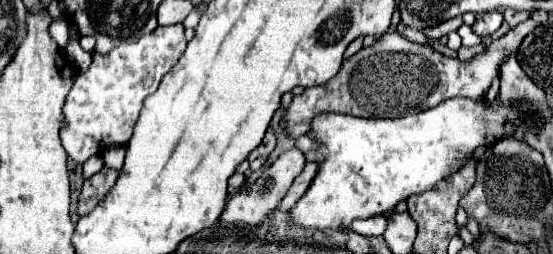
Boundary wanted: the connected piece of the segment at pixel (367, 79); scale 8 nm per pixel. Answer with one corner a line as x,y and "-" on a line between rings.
534,19
520,23
504,37
492,41
486,47
486,53
470,59
450,59
428,45
418,45
408,41
398,33
380,35
370,47
362,47
356,55
342,63
338,77
326,81
326,85
308,87
302,95
296,95
286,109
286,133
294,139
306,135
314,117
320,113
344,113
354,117
380,117
380,119
396,119
408,113
418,113
422,109
436,107
438,103
450,97
468,97
482,99
490,89
492,81
498,77
500,63
508,57
508,53
516,53
518,45
536,27

